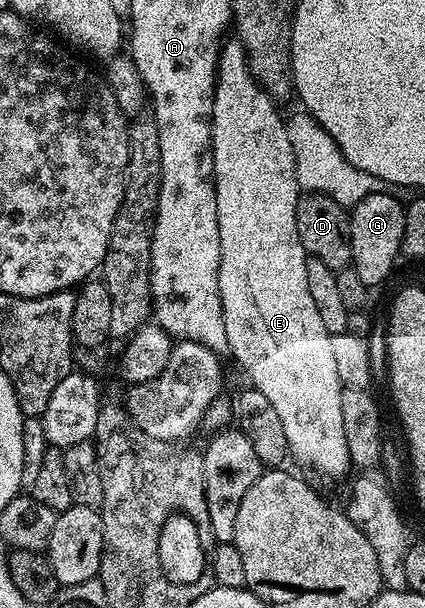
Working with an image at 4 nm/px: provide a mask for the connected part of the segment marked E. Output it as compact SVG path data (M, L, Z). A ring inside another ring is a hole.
M231 40L232 42L225 41L220 47L220 59L216 62L216 91L214 92L214 108L212 109L212 180L216 184L216 203L218 204L218 236L220 237L220 267L218 268L218 288L220 289L220 295L222 296L222 316L224 317L224 323L226 324L226 340L228 341L228 350L230 354L240 361L242 369L248 373L248 378L251 385L258 392L262 392L262 396L266 396L266 400L270 400L270 405L277 410L279 418L282 420L282 429L286 432L286 440L288 441L288 448L291 457L297 458L304 466L309 466L312 470L317 470L320 474L344 474L347 470L350 470L352 461L350 460L350 452L346 448L346 431L342 429L342 391L346 389L343 384L338 380L338 367L335 364L334 356L332 354L330 340L332 335L329 334L326 324L322 324L321 318L318 317L318 308L314 308L314 300L310 297L310 288L306 285L306 260L308 255L304 253L302 248L302 240L298 240L298 224L296 223L296 205L301 196L301 189L299 184L296 183L296 169L294 168L294 148L290 144L290 136L288 135L288 128L285 119L280 119L280 114L276 111L277 103L268 95L267 92L260 87L256 78L250 72L248 67L248 57L244 51L244 45L238 40Z

